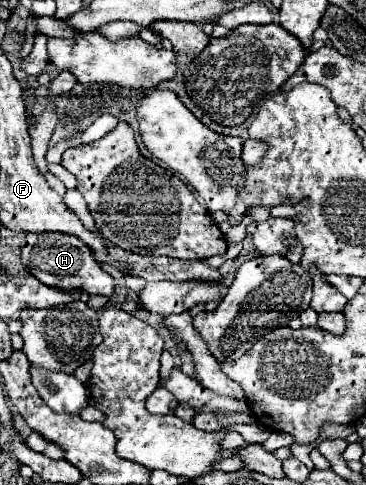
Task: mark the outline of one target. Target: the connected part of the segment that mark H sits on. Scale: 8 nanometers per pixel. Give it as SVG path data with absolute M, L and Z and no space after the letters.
M28 233L24 237L22 245L22 265L36 275L44 285L60 287L60 289L74 289L80 287L88 295L106 295L110 297L114 293L114 277L98 265L94 251L84 245L78 237L72 237L68 233Z

